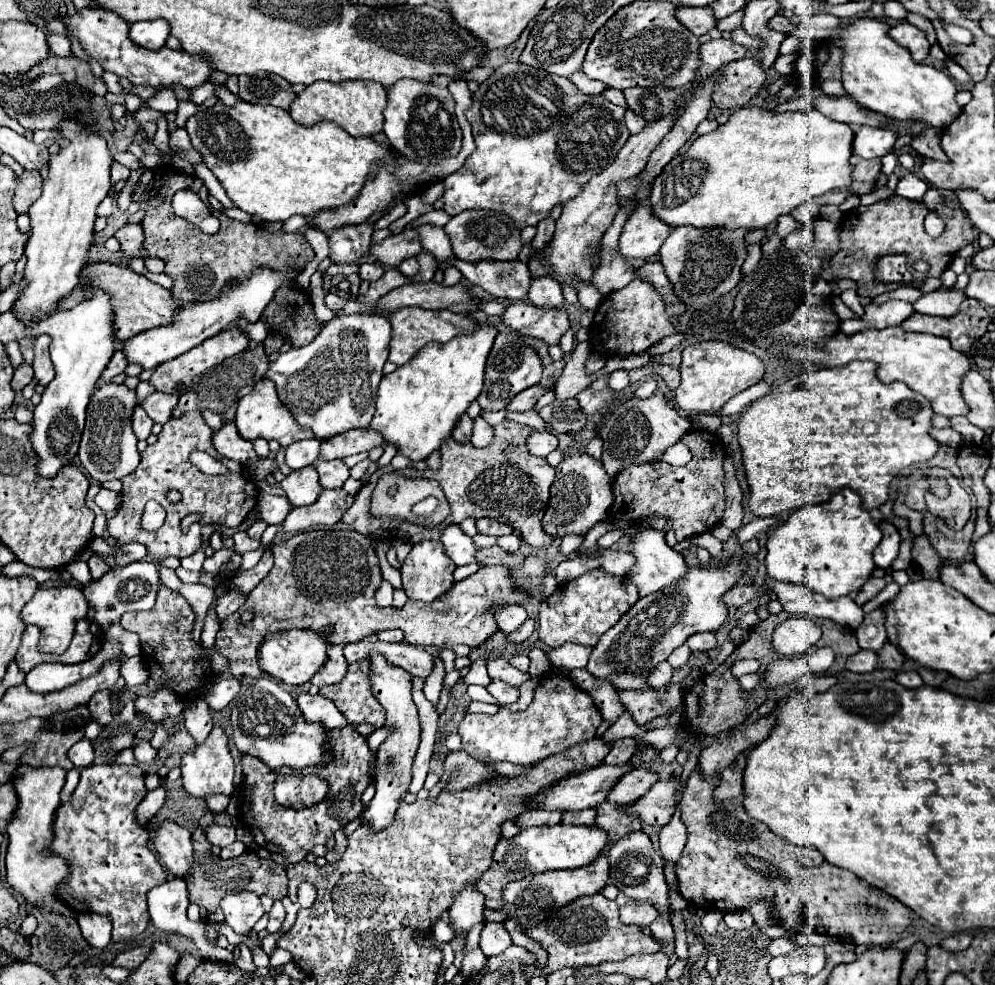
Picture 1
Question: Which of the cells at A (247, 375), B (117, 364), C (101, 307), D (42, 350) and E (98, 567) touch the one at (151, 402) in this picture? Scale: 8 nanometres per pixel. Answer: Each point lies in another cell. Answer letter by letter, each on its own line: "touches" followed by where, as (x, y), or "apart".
A: touches (175, 407)
B: apart
C: apart
D: apart
E: apart

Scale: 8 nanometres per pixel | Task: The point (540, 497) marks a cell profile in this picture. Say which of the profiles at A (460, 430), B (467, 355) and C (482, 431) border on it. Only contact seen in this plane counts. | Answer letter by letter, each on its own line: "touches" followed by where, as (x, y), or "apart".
A: touches (459, 441)
B: touches (442, 441)
C: touches (485, 445)

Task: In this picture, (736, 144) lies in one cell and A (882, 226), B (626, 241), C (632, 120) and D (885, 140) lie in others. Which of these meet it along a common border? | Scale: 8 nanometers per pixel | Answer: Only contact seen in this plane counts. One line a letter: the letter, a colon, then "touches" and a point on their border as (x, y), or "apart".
A: apart
B: touches (656, 215)
C: apart
D: touches (852, 142)

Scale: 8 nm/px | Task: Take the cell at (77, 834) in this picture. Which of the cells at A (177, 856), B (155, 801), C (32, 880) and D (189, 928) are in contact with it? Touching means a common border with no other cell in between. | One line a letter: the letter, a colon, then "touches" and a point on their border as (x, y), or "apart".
A: touches (161, 863)
B: touches (134, 812)
C: touches (66, 863)
D: touches (147, 901)

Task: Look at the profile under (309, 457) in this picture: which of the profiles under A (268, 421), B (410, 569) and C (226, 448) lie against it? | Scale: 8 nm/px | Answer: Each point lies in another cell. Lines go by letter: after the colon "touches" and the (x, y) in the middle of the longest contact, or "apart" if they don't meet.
A: touches (298, 440)
B: apart
C: apart

